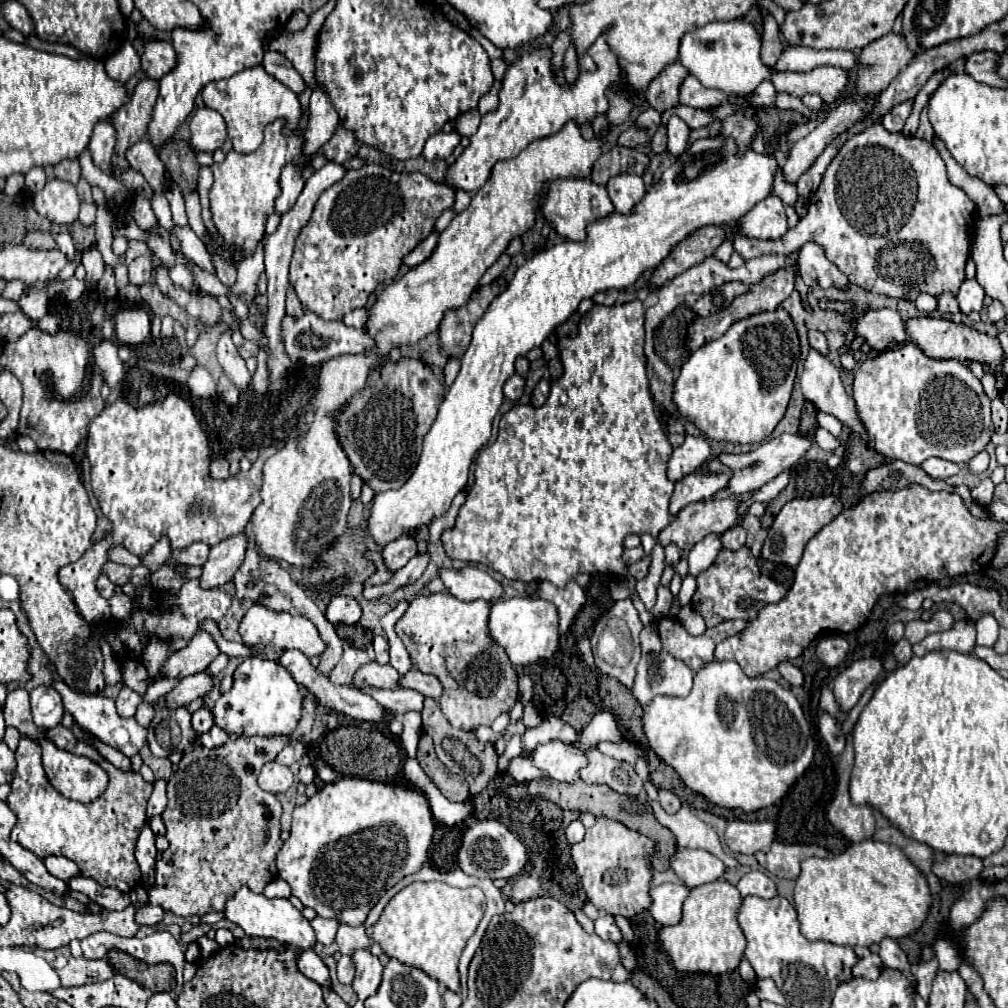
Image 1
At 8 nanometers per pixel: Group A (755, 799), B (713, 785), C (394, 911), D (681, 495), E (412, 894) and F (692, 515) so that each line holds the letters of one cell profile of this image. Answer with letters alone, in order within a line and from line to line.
A B
C E
D
F

